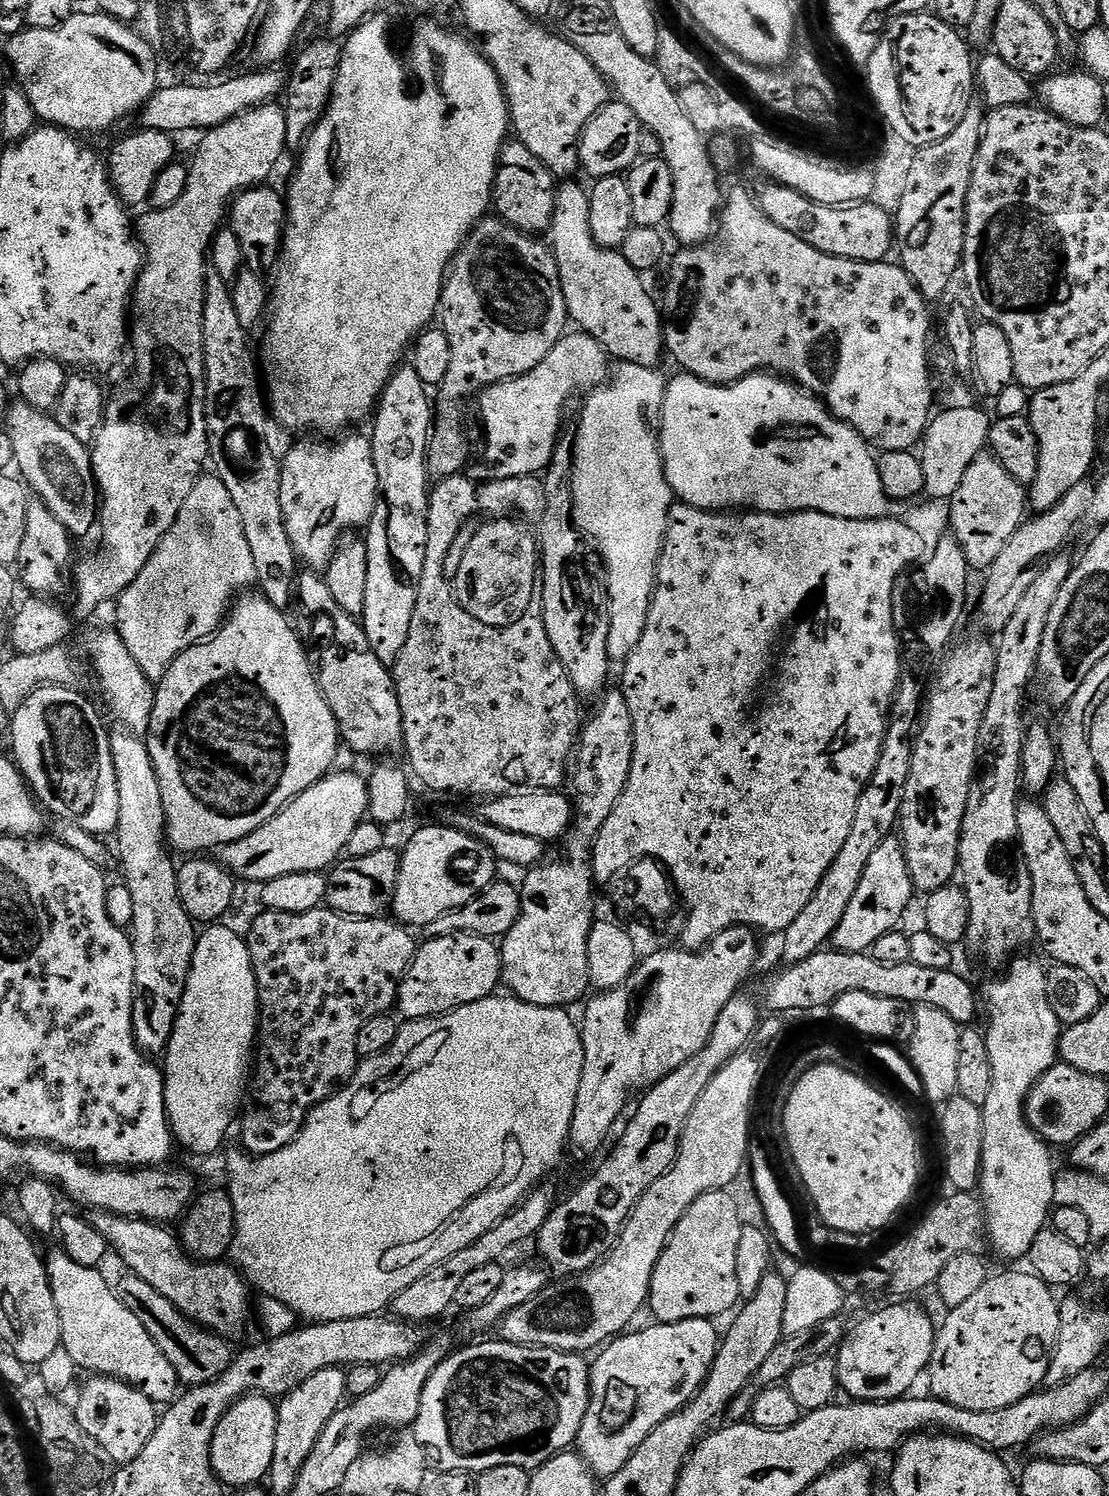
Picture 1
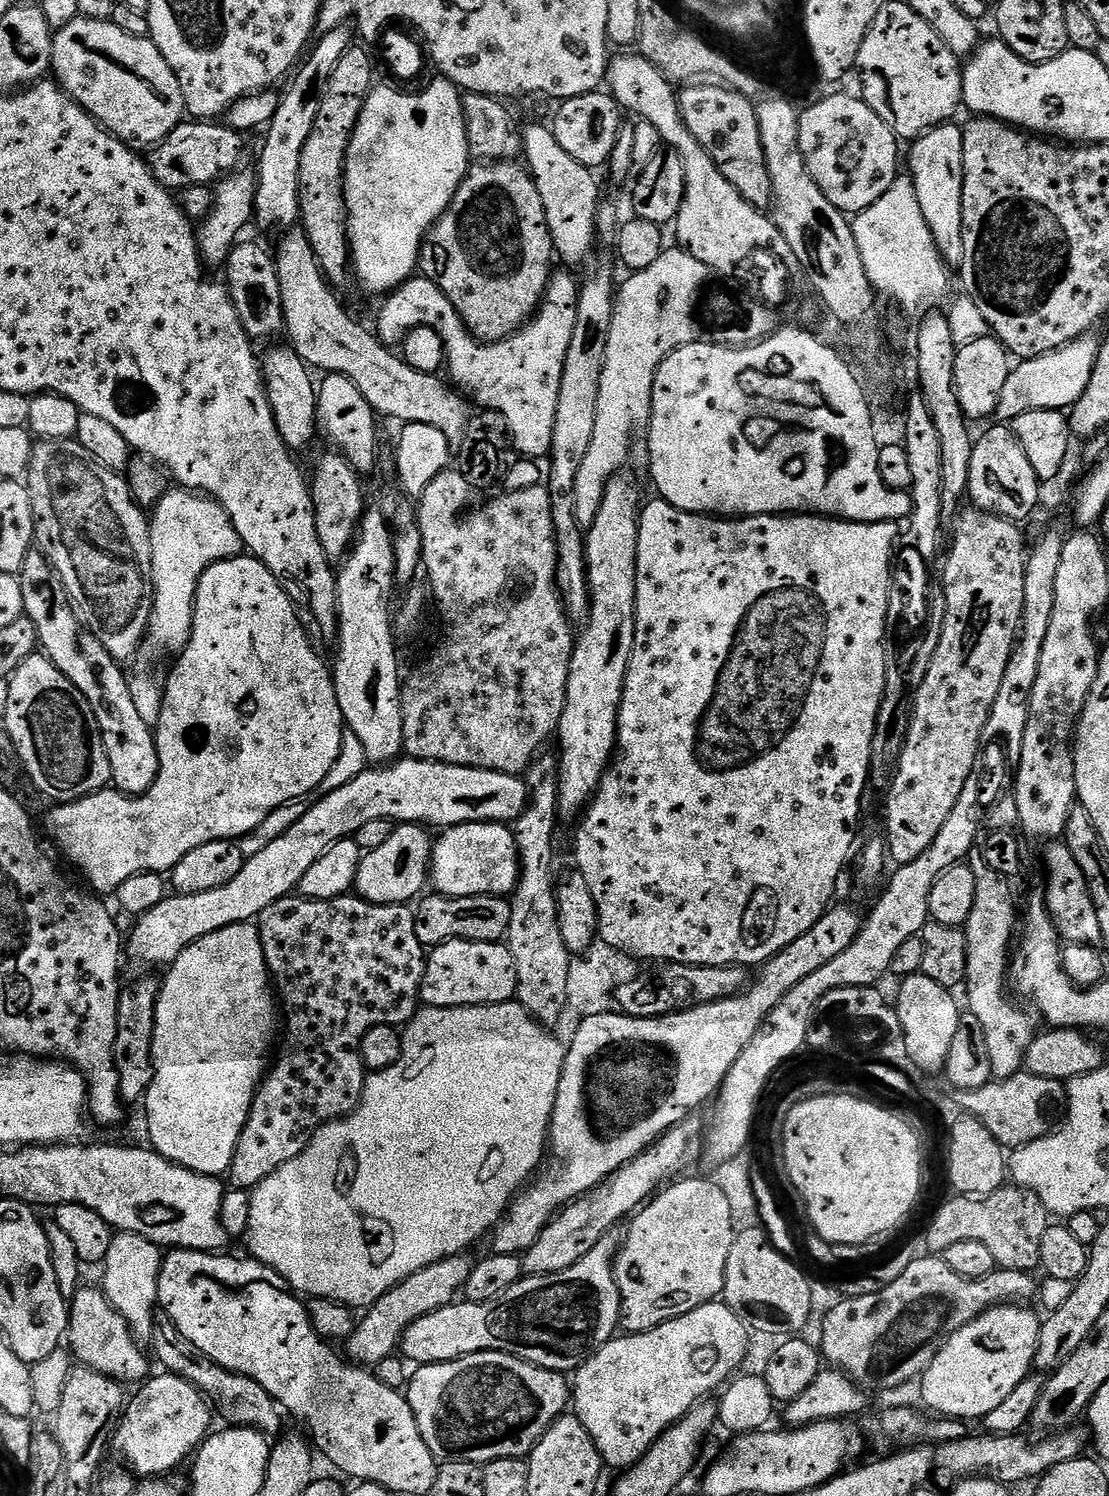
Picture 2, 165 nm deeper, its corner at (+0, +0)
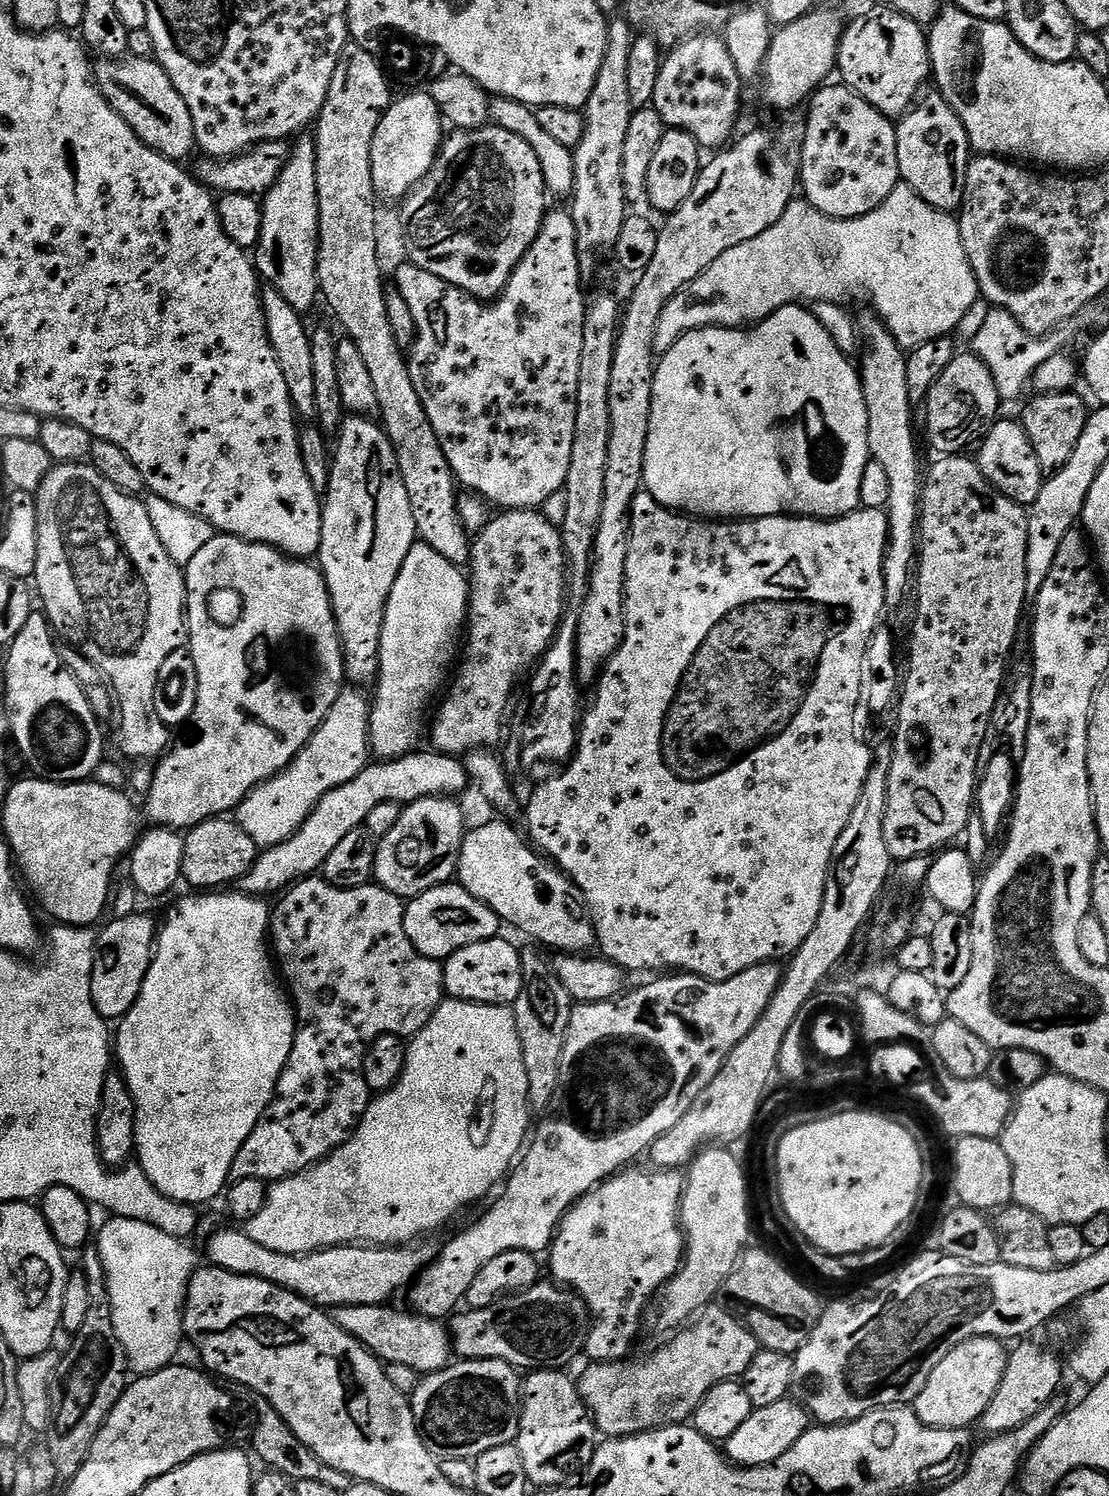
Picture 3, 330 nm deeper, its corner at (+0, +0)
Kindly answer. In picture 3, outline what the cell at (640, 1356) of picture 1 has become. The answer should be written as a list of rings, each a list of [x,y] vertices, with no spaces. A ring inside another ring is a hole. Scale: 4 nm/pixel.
[[[722,1306],[705,1307],[680,1331],[684,1330],[685,1332],[678,1333],[669,1344],[662,1345],[653,1356],[648,1356],[645,1360],[628,1358],[611,1362],[592,1362],[587,1365],[589,1368],[578,1376],[580,1397],[584,1399],[584,1405],[596,1421],[597,1429],[605,1437],[633,1436],[636,1432],[648,1432],[651,1428],[664,1428],[667,1424],[691,1421],[696,1407],[702,1402],[702,1398],[706,1398],[709,1390],[727,1380],[743,1377],[746,1366],[754,1362],[758,1351],[755,1334]]]

